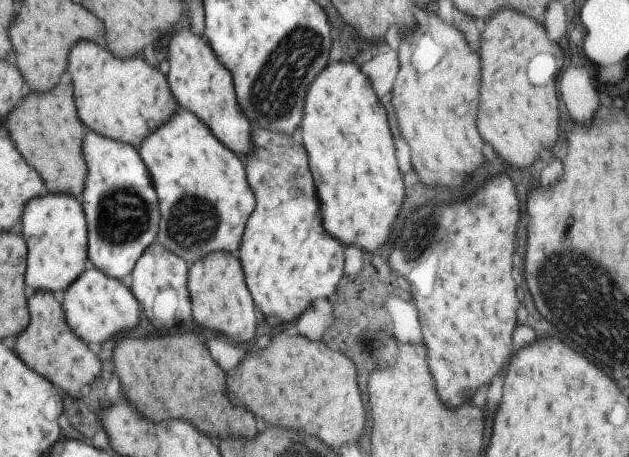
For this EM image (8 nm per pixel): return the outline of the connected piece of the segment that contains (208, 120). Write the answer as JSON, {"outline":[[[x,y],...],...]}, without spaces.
{"outline":[[[181,27],[173,35],[168,47],[168,85],[178,102],[178,108],[196,114],[211,133],[229,150],[248,157],[255,153],[250,121],[238,105],[232,74],[216,57],[208,43],[196,36],[188,27]]]}

